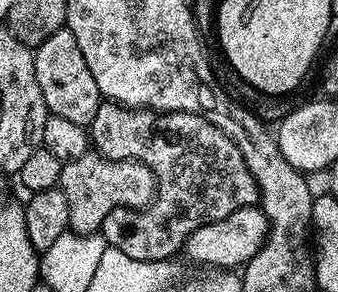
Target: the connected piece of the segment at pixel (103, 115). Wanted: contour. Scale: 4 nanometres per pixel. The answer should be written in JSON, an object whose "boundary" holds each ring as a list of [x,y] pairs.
{"boundary":[[[103,102],[91,125],[91,144],[106,160],[135,160],[138,164],[146,164],[155,177],[155,195],[148,206],[140,210],[122,206],[111,210],[111,214],[103,218],[100,236],[108,247],[123,250],[127,258],[169,260],[176,252],[178,255],[182,251],[186,238],[199,230],[199,226],[219,222],[235,210],[251,208],[258,203],[257,183],[253,181],[236,141],[226,136],[220,128],[214,127],[204,116],[195,116],[190,112],[156,114]]]}

